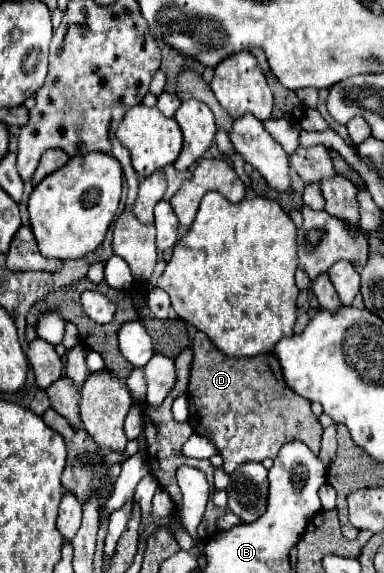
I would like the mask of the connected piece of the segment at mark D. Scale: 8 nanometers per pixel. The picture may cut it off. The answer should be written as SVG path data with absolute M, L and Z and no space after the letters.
M197 332L193 340L193 364L189 380L189 424L195 434L211 440L223 458L223 470L231 474L243 462L277 458L281 444L301 440L319 454L323 428L311 412L311 402L295 394L283 380L281 364L273 354L255 358L227 358L211 340Z

